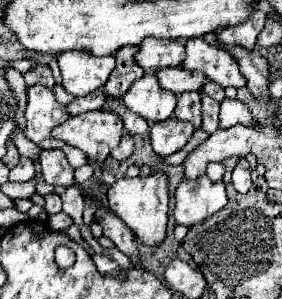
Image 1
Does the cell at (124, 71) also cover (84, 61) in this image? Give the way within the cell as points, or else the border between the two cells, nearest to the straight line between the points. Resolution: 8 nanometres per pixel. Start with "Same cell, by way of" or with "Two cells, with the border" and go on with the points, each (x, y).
Two cells, with the border (103, 88), (104, 85), (107, 83), (107, 80), (109, 79), (111, 72), (114, 72), (115, 69), (116, 58), (114, 57), (114, 55)

